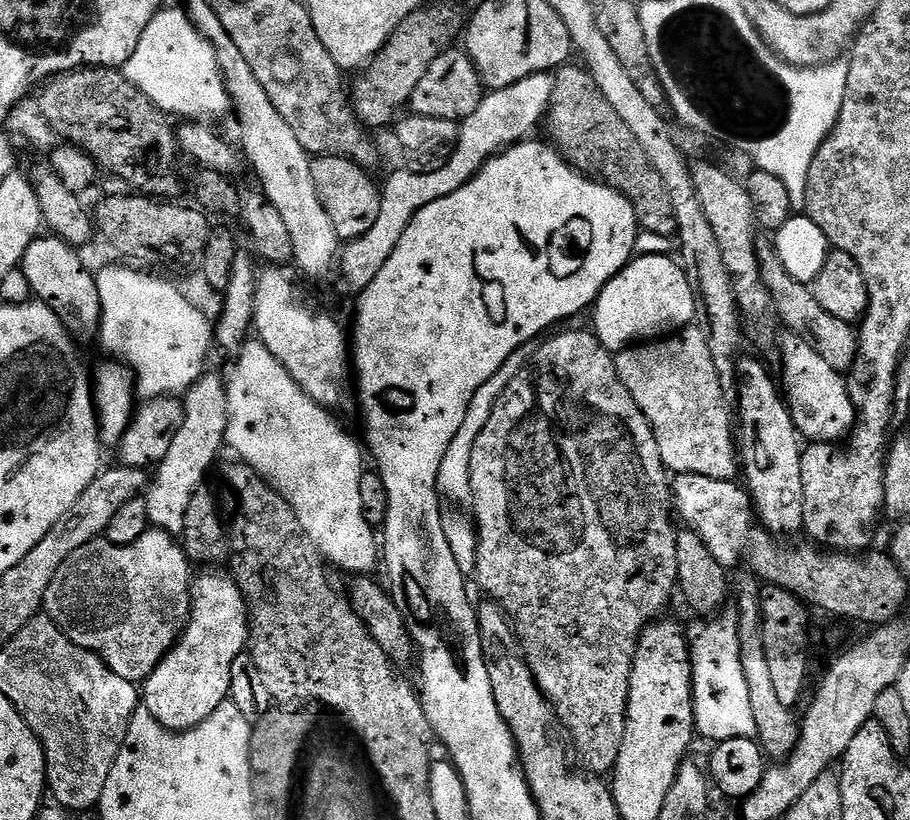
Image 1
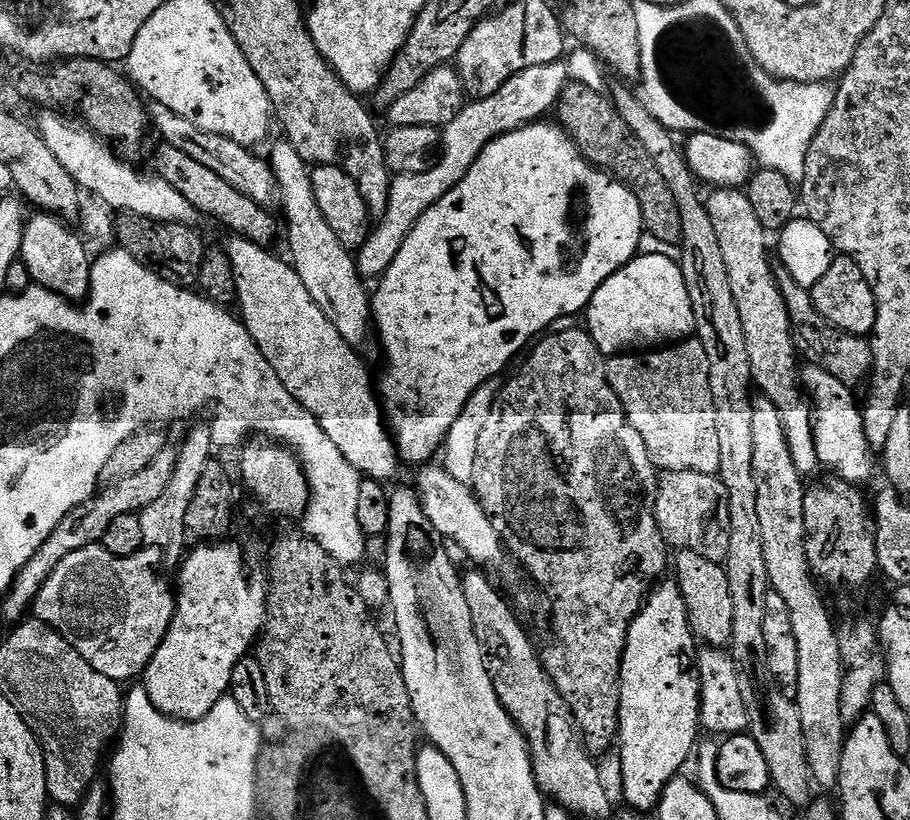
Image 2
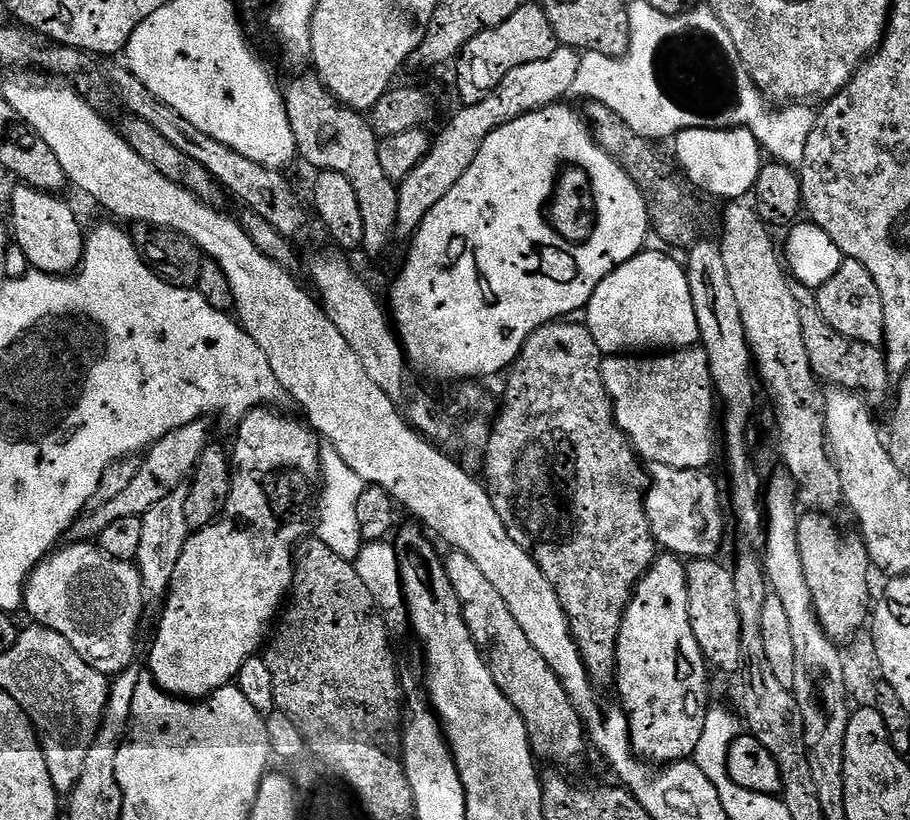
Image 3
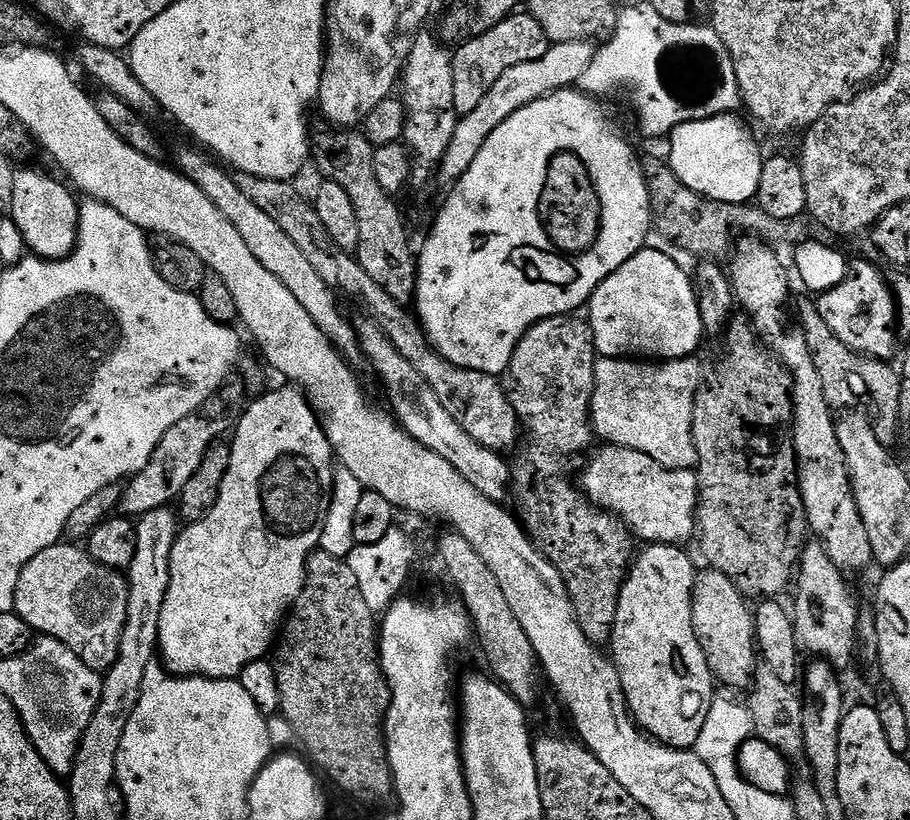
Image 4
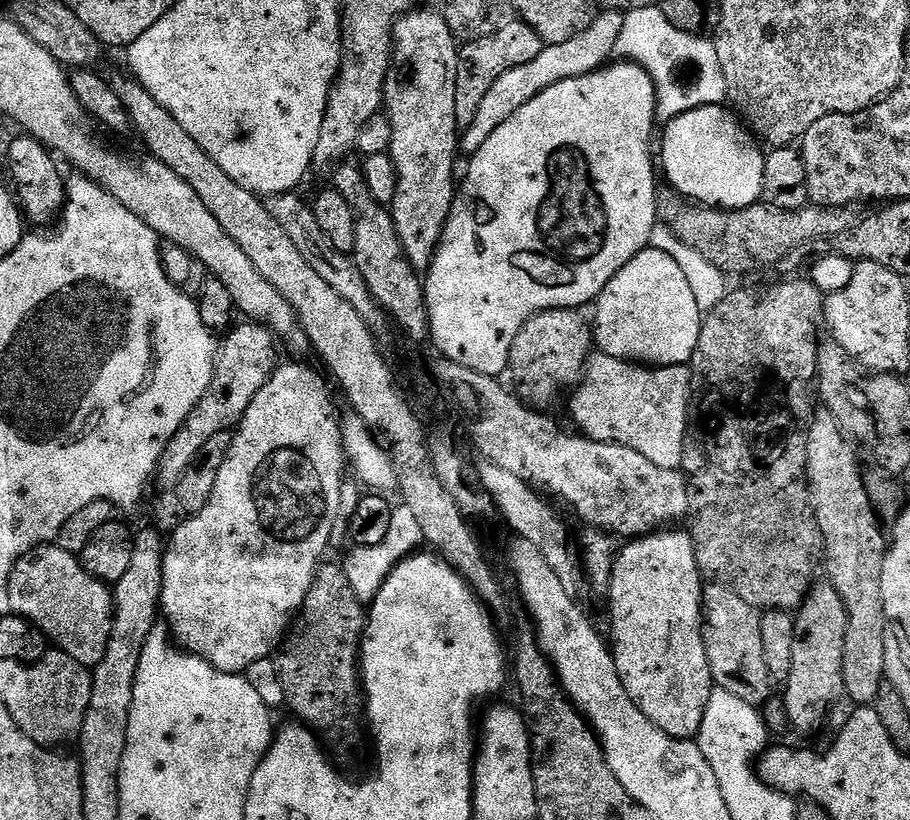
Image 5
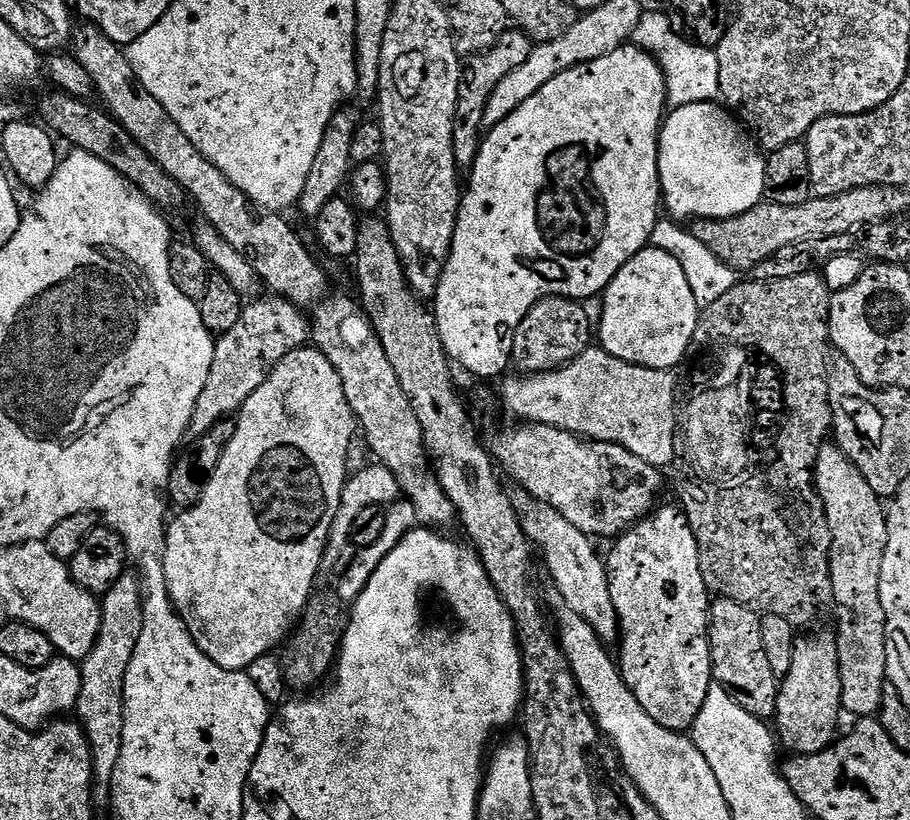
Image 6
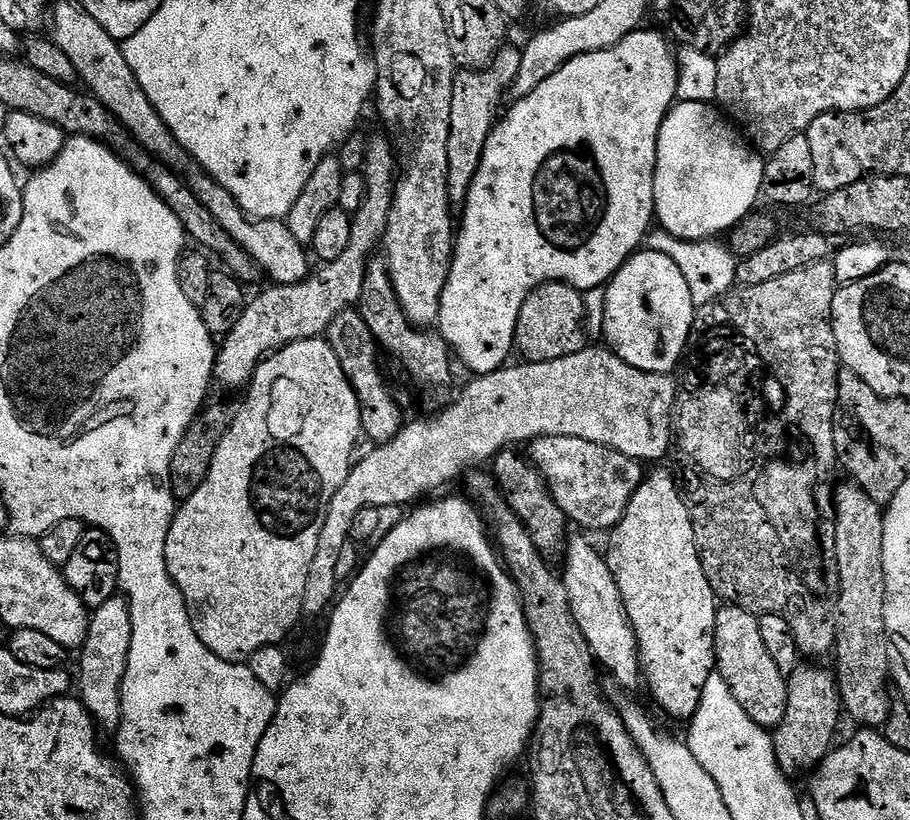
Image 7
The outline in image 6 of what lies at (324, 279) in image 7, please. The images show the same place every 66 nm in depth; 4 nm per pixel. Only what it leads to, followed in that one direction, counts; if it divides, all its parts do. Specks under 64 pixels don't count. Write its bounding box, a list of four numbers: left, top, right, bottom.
[187,294,310,438]

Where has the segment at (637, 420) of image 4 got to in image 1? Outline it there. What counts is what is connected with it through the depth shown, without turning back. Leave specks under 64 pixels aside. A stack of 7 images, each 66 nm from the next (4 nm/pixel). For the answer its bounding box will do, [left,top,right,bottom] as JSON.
[615,326,738,481]

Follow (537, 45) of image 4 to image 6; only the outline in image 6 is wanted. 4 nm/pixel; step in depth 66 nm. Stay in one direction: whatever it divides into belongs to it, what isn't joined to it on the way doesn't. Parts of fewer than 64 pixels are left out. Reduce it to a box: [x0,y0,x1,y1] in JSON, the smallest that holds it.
[454,30,534,169]

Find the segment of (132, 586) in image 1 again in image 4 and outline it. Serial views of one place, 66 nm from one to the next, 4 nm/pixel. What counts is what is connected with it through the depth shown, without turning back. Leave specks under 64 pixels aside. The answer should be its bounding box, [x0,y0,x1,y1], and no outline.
[15,542,128,674]

